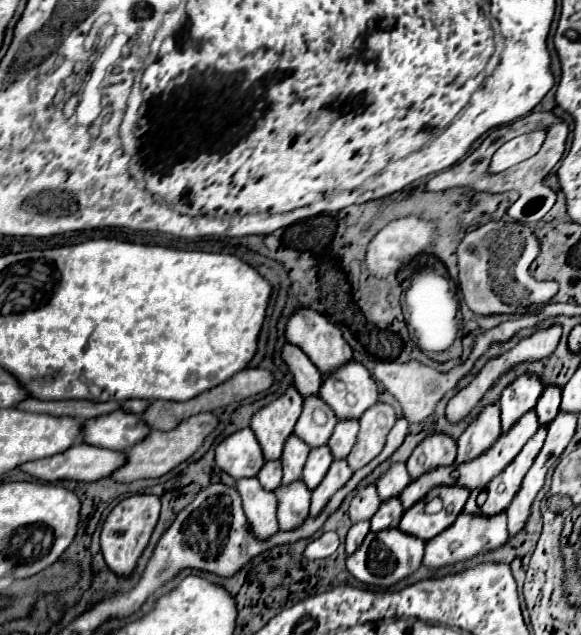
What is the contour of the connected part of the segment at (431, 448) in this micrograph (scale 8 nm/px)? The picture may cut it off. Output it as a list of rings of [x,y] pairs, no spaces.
[[[434,431],[426,433],[424,439],[414,447],[414,451],[406,461],[406,467],[410,477],[414,479],[420,473],[428,471],[430,467],[450,465],[454,461],[456,461],[456,441],[442,431]]]

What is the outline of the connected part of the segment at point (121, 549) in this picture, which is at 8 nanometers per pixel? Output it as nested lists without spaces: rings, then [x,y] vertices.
[[[146,493],[126,497],[110,511],[106,521],[102,523],[100,545],[102,545],[104,561],[114,573],[128,575],[134,569],[136,559],[140,557],[142,549],[146,547],[150,533],[158,521],[158,513],[160,513],[160,499],[156,495],[146,495]]]

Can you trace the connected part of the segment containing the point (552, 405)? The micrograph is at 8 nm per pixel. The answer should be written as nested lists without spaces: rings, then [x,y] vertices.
[[[552,383],[544,385],[536,401],[536,415],[540,417],[540,423],[548,425],[548,421],[552,421],[552,415],[556,415],[556,409],[560,409],[560,389]]]

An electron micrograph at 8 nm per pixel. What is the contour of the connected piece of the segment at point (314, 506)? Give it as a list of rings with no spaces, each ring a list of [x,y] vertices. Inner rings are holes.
[[[334,459],[328,467],[324,479],[318,483],[316,489],[312,489],[310,497],[310,515],[318,515],[320,509],[326,505],[326,501],[350,479],[352,469],[344,459]]]

